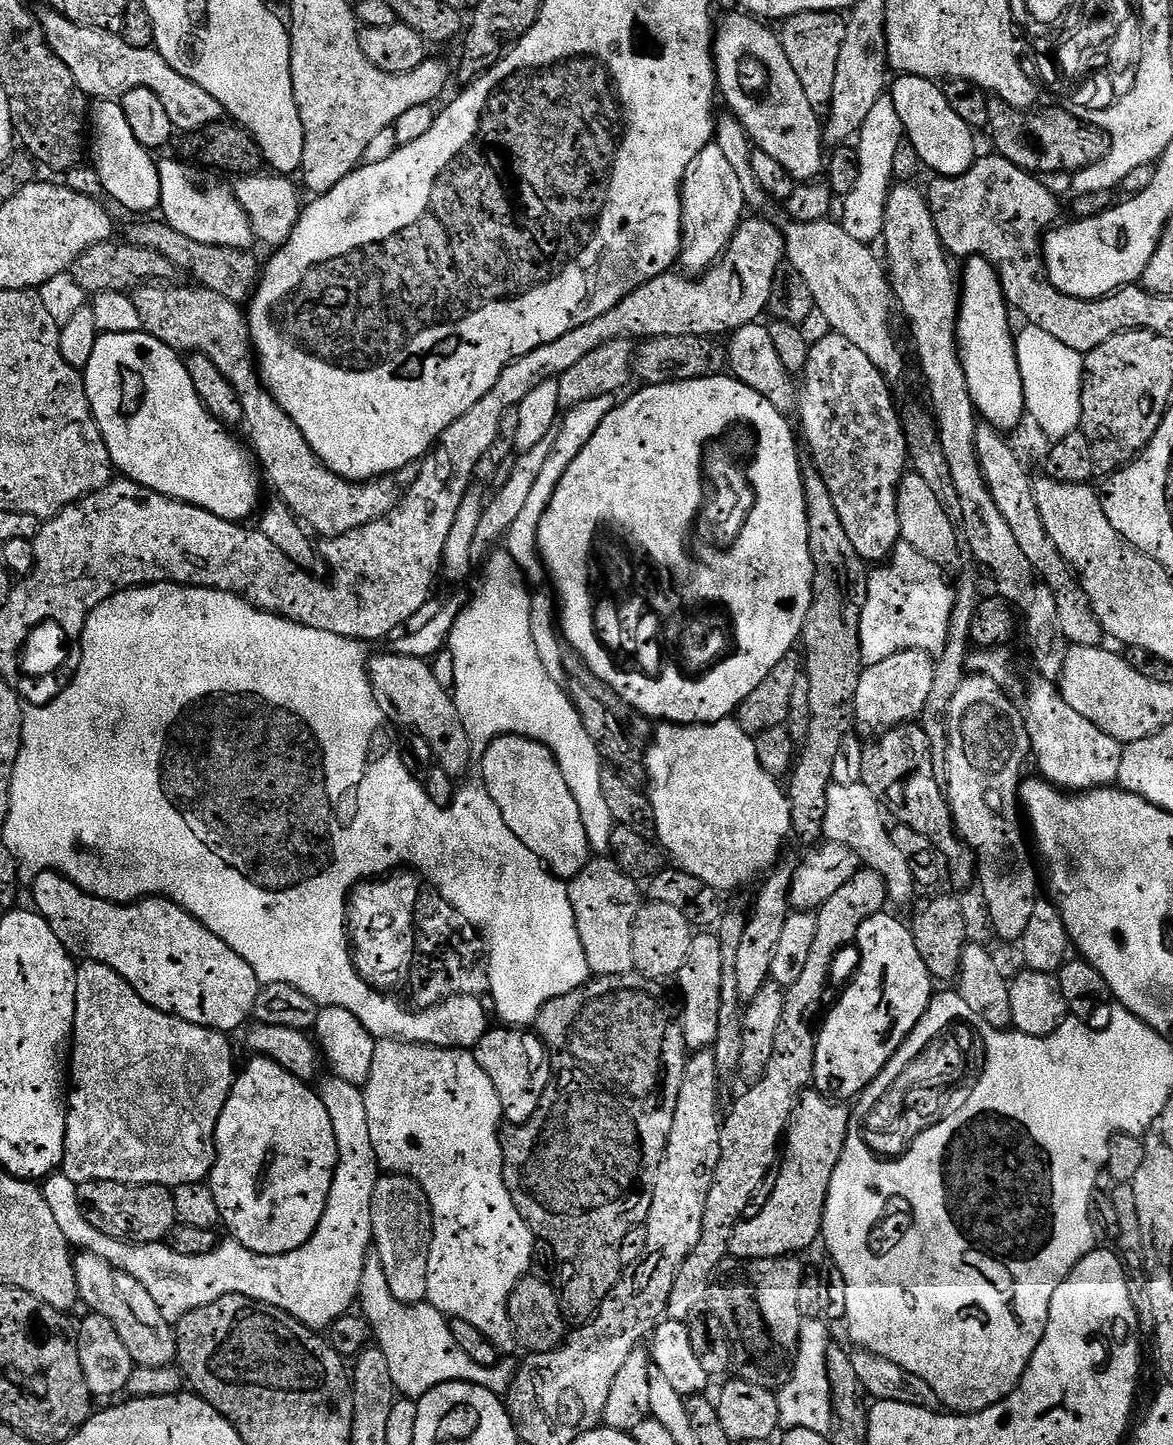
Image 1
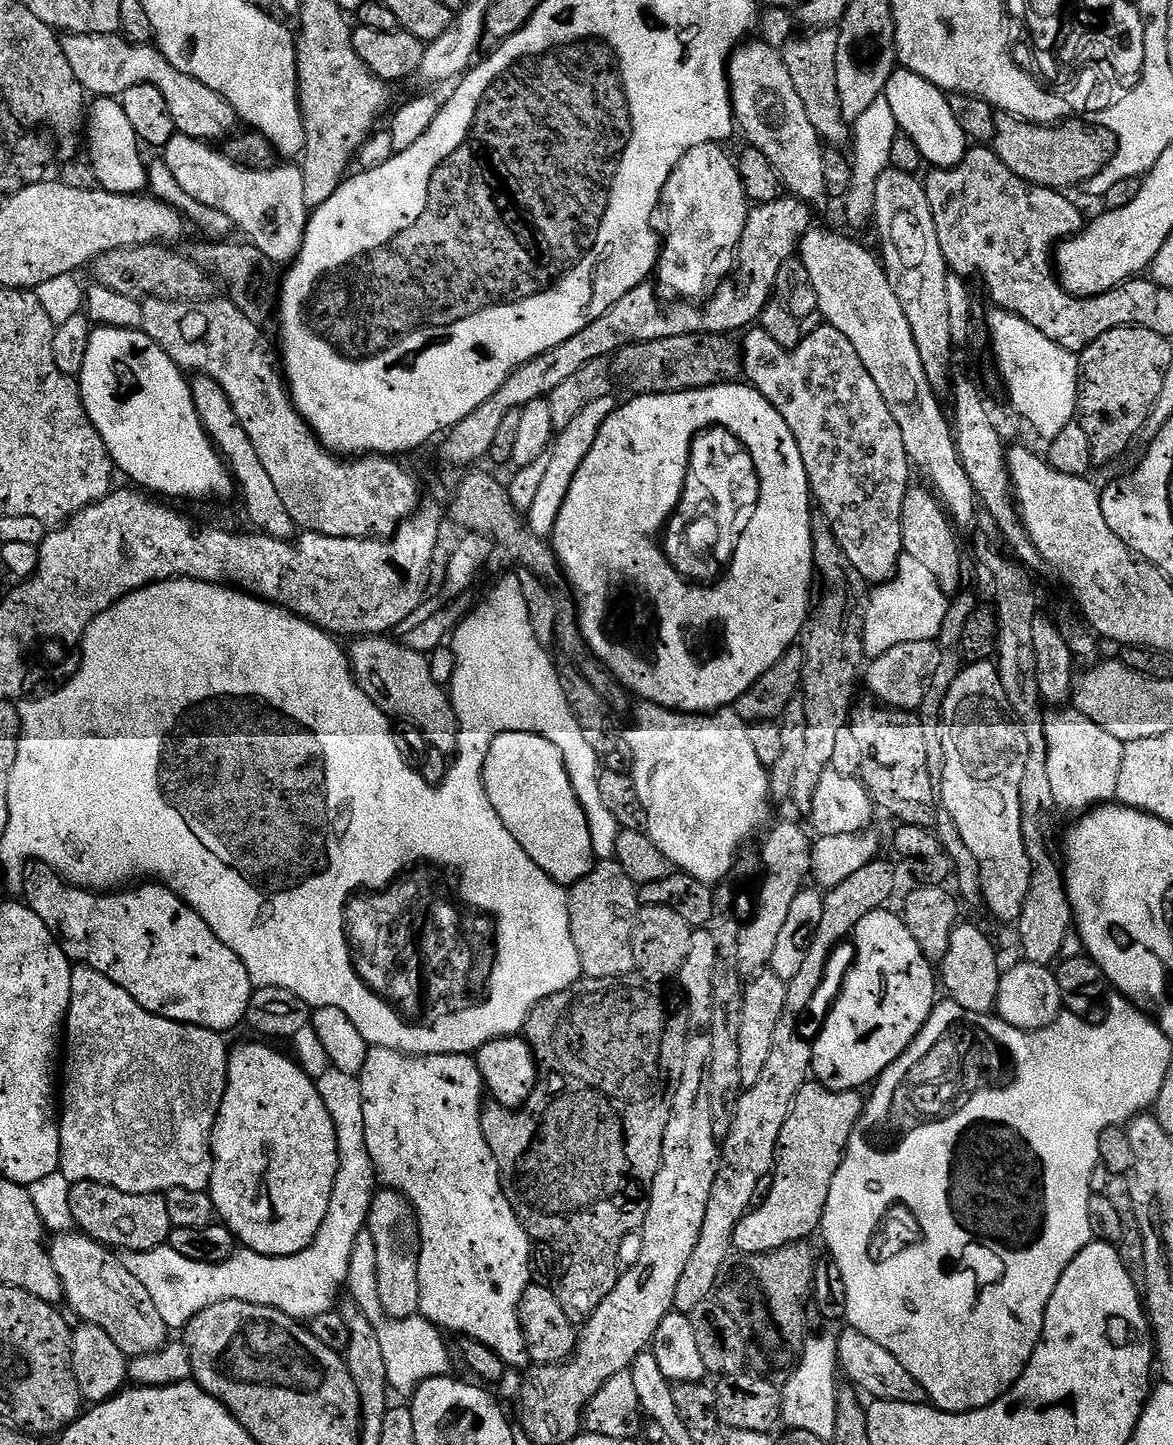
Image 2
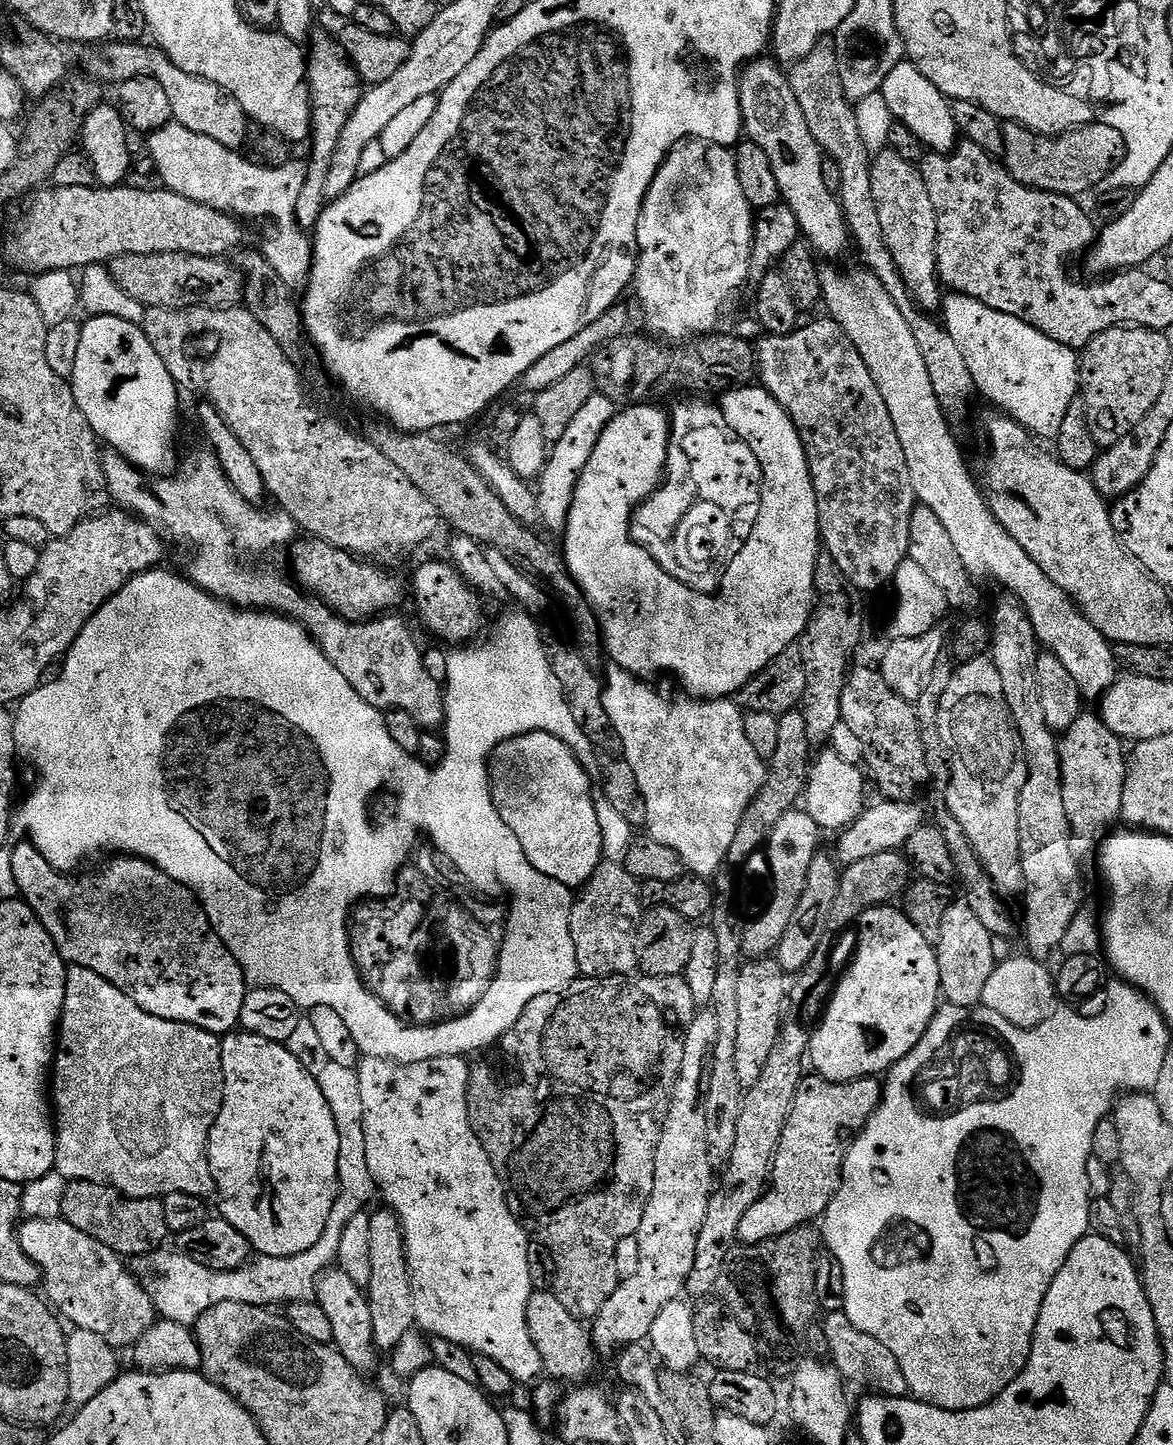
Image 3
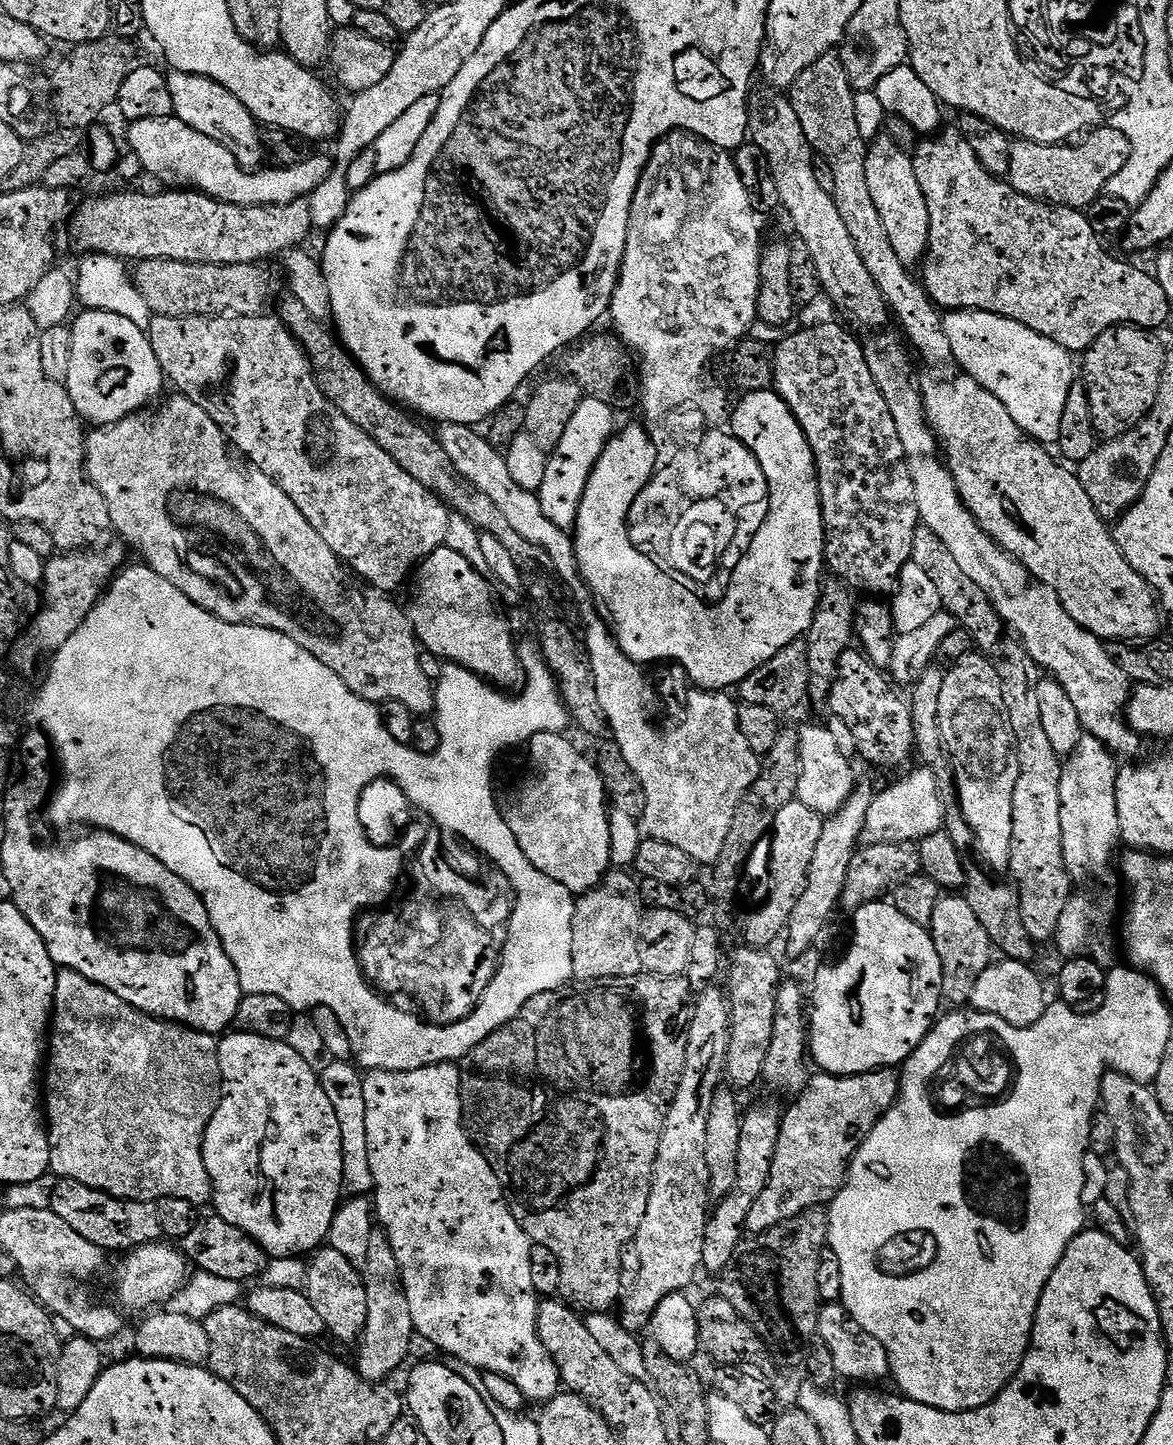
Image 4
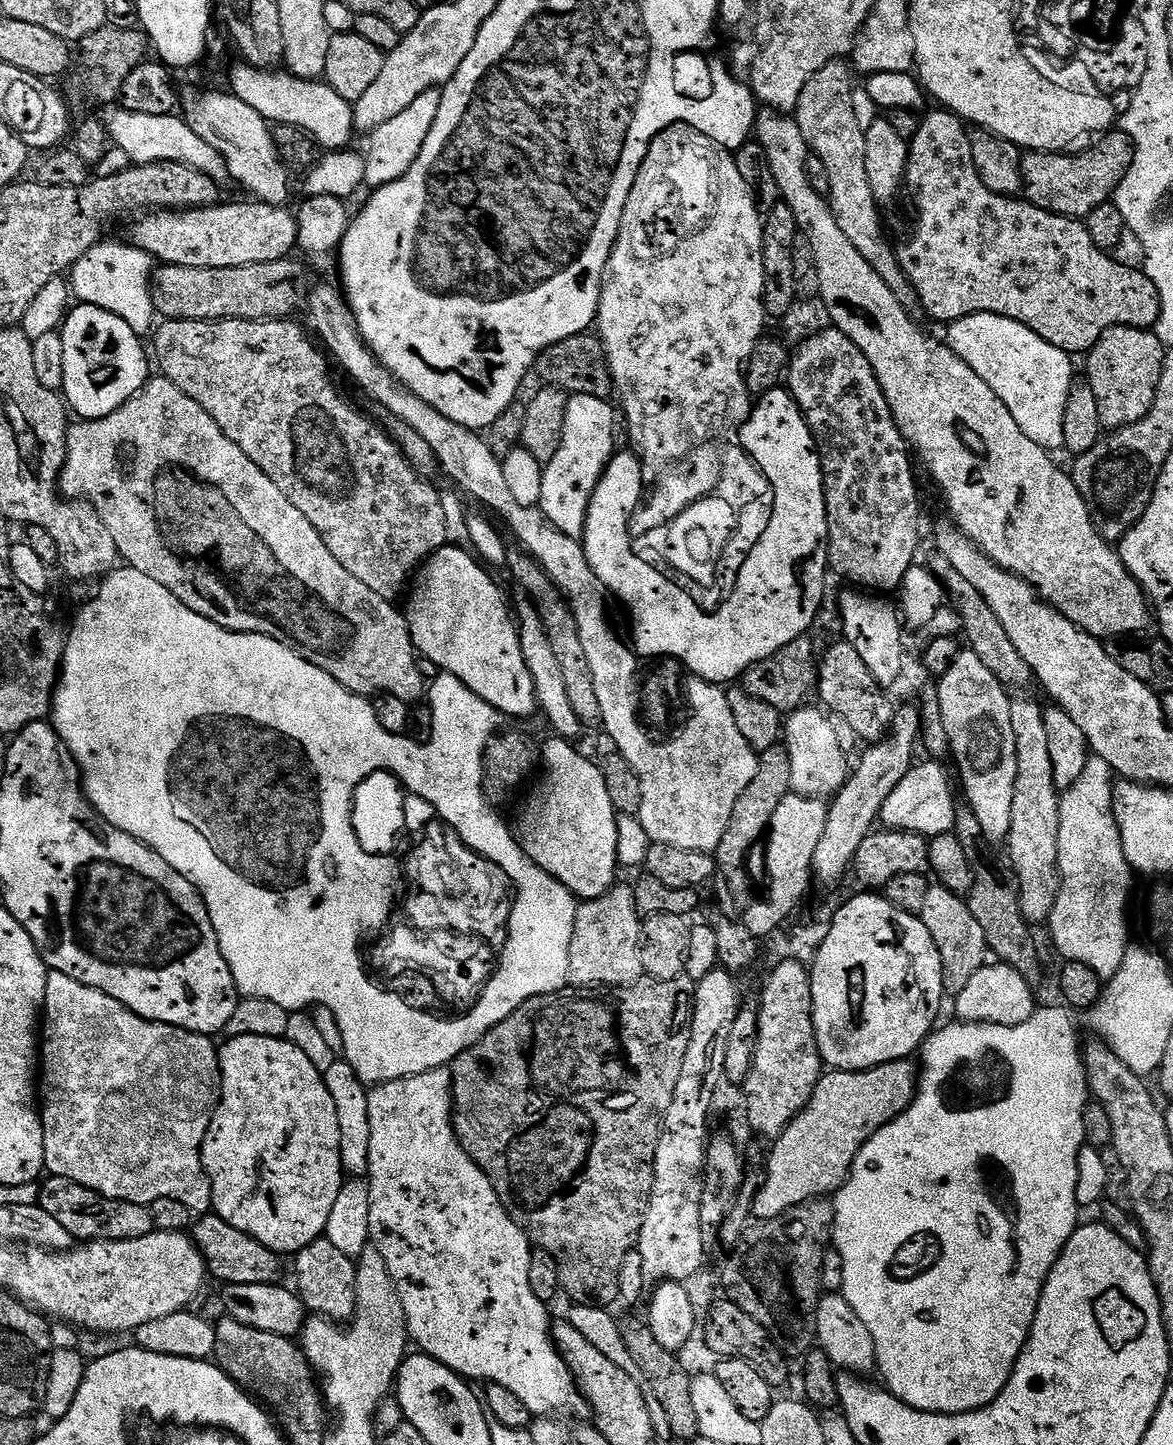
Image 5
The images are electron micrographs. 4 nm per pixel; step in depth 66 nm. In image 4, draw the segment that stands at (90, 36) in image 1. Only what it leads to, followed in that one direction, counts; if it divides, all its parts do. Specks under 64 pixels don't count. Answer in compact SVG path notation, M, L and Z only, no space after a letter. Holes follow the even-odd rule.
M176 71L167 73L172 115L186 122L186 126L191 129L221 143L234 154L243 168L259 169L265 163L263 160L266 160L266 153L261 125L250 114L250 110L246 110L246 106L242 106L242 102L238 102L238 98L234 98L234 94L230 94L230 90L223 88L218 82L205 76L196 76L192 72Z

